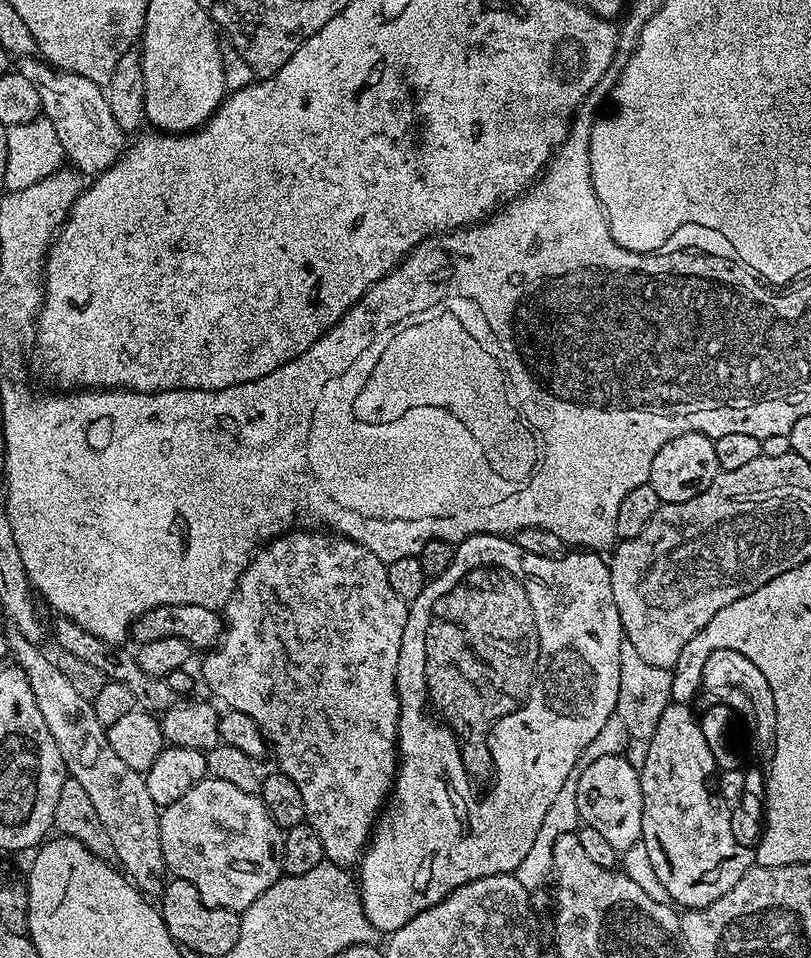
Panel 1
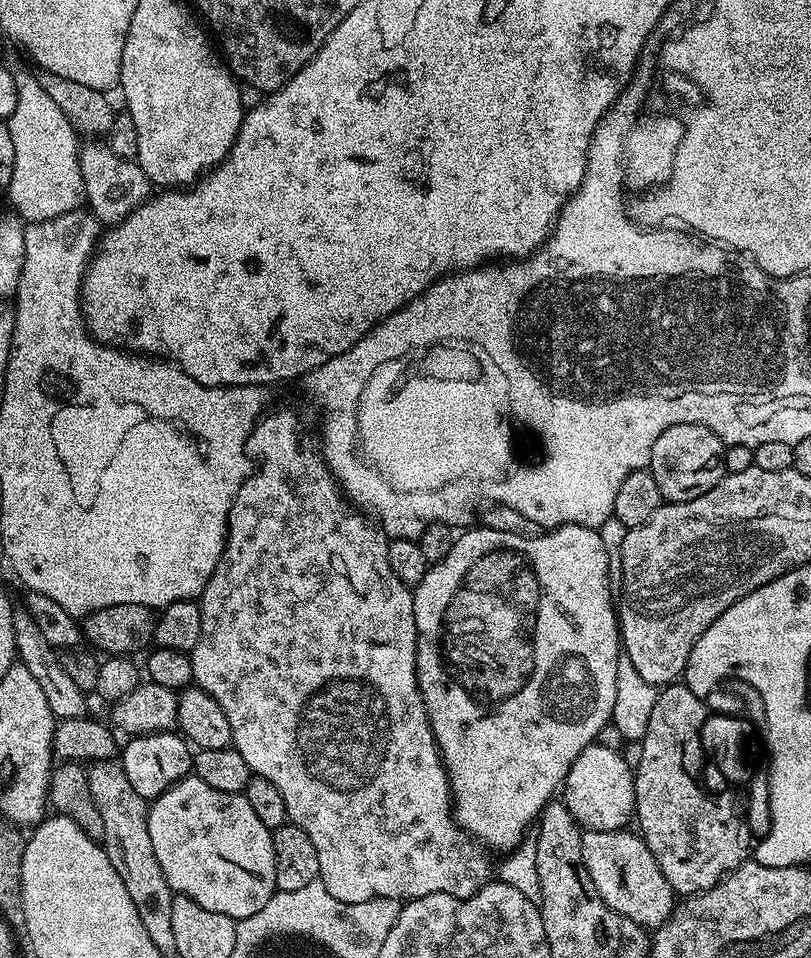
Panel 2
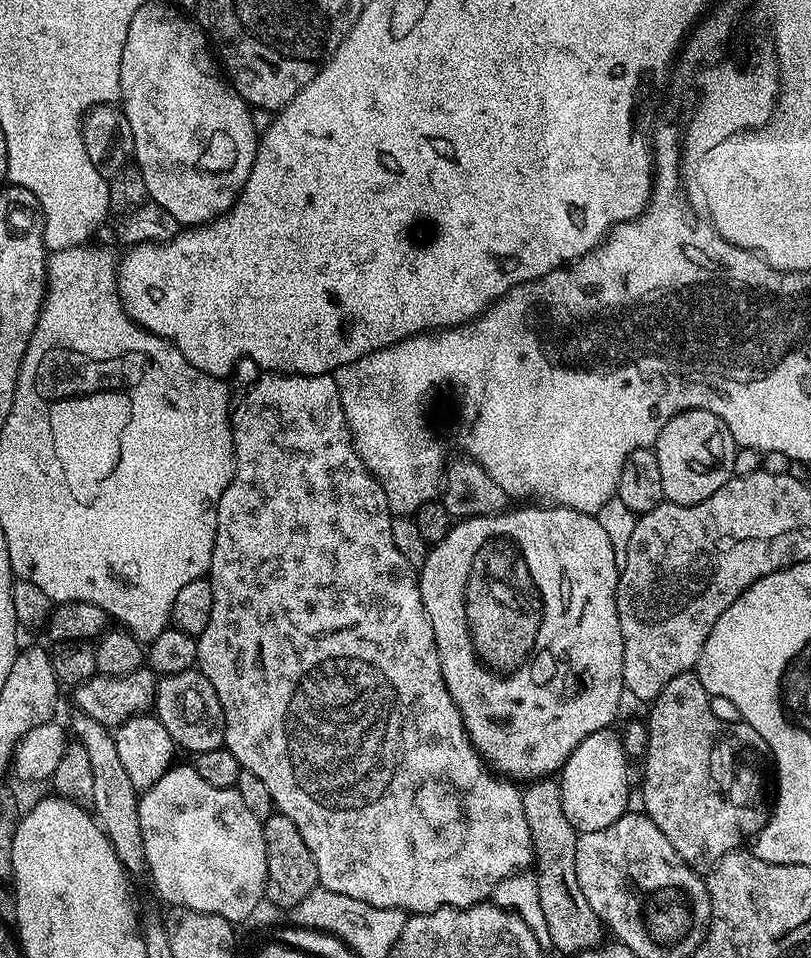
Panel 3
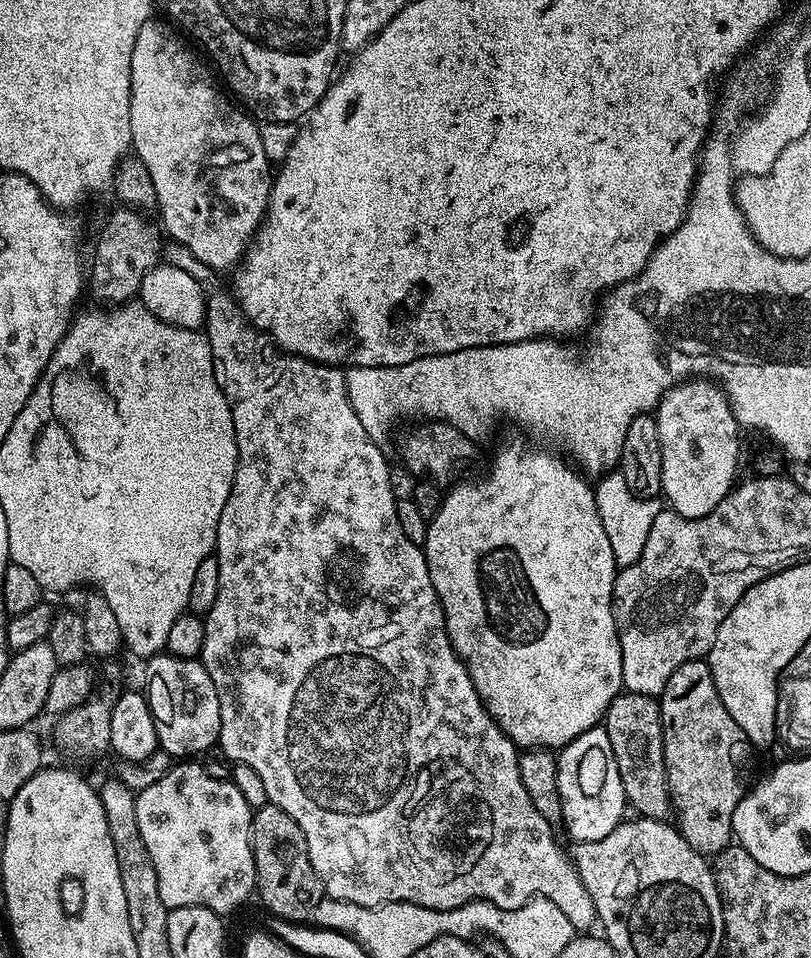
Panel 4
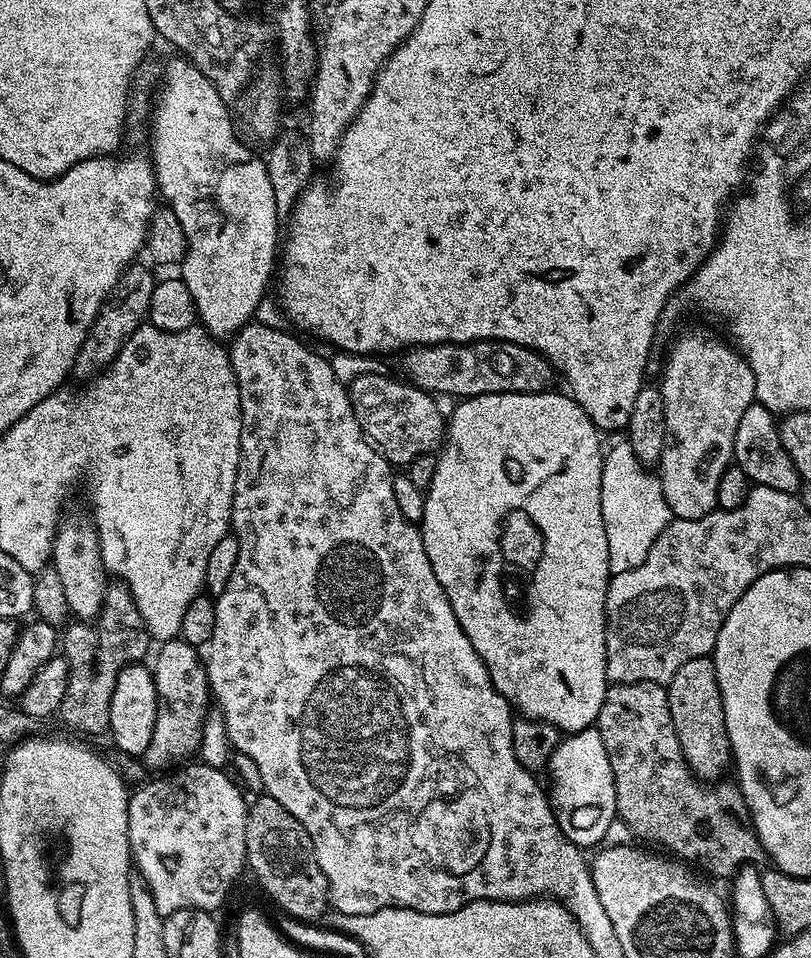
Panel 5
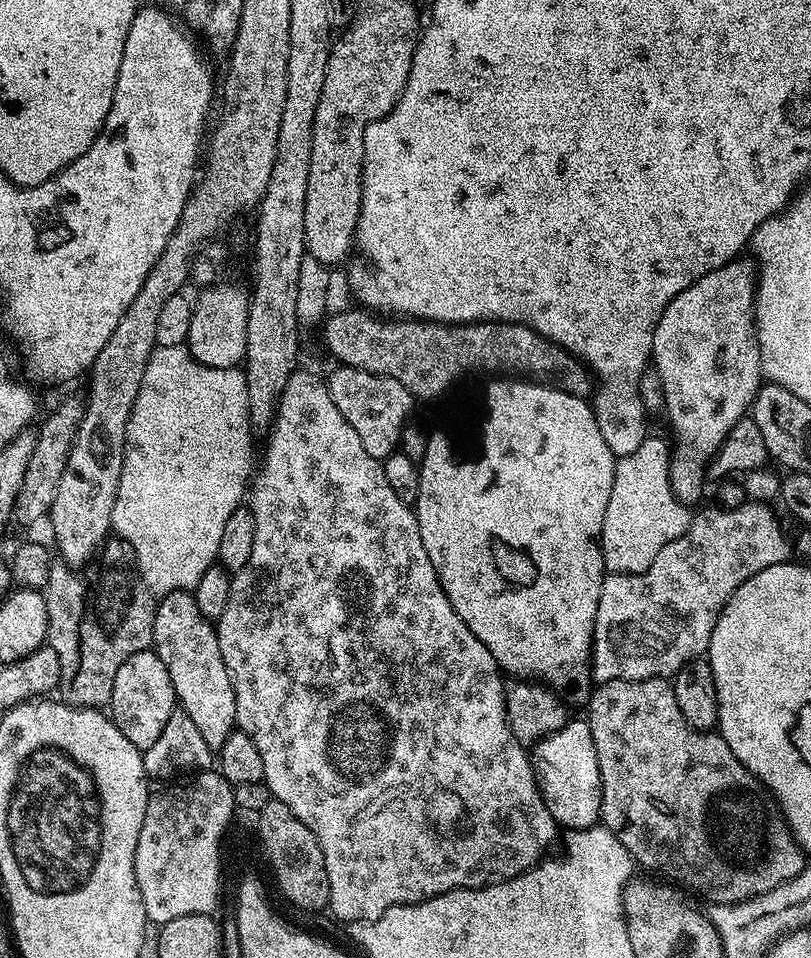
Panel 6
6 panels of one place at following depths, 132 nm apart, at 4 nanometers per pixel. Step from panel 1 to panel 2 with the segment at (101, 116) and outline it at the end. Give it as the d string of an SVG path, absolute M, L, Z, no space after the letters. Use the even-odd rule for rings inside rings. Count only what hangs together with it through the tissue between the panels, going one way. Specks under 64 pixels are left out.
M85 143L80 149L80 169L84 182L84 200L101 225L120 224L139 204L153 195L154 185L142 166L135 160L116 156L107 143Z

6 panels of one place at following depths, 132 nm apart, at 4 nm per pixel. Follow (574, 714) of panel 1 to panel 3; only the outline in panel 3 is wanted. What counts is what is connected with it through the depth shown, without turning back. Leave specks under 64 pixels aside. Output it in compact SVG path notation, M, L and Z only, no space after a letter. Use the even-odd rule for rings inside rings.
M559 506L532 507L536 508L513 507L496 516L470 516L453 523L446 538L429 547L426 562L418 569L422 606L432 623L446 690L450 690L450 698L454 698L458 706L472 746L485 764L516 782L531 782L559 773L582 741L613 723L611 720L617 718L620 711L619 699L626 690L622 674L624 639L616 609L616 584L620 581L618 548L616 552L607 530L596 521L595 515Z

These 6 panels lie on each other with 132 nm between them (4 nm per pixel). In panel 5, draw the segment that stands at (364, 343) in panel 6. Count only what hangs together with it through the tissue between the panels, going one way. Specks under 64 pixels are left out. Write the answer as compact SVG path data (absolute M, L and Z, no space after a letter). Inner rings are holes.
M475 340L472 344L427 344L421 348L407 349L402 359L407 383L440 398L467 398L495 392L534 394L553 387L552 363L542 353L514 342Z

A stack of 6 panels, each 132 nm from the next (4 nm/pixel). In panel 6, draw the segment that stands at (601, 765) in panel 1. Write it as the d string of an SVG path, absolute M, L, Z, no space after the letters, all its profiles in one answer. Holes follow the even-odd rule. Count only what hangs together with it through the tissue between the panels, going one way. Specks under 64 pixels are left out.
M569 719L568 724L562 726L562 730L558 730L554 735L546 737L541 744L536 745L534 771L536 785L540 788L546 810L550 810L550 814L556 819L557 825L561 829L594 828L601 823L602 778L598 774L598 754L594 750L594 738L590 734L587 719Z

